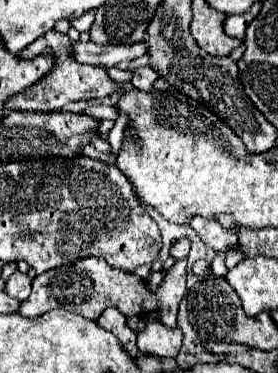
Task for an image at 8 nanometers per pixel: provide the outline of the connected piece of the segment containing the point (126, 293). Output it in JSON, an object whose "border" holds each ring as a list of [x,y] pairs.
{"border":[[[86,257],[86,259],[80,259],[78,263],[50,269],[42,275],[36,275],[32,279],[32,293],[26,301],[20,303],[18,313],[24,317],[40,317],[42,313],[46,313],[54,307],[62,307],[62,309],[68,309],[72,313],[82,315],[84,319],[96,321],[98,315],[106,307],[118,307],[118,311],[126,317],[148,315],[158,307],[160,309],[160,321],[168,327],[176,327],[178,305],[186,295],[186,263],[188,263],[188,259],[176,261],[166,271],[164,283],[158,287],[158,291],[150,291],[144,285],[144,279],[140,279],[138,275],[118,271],[98,257]]]}

